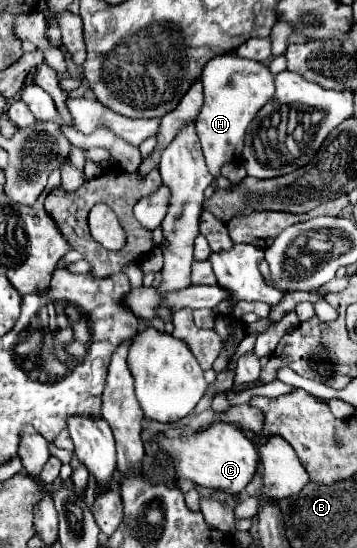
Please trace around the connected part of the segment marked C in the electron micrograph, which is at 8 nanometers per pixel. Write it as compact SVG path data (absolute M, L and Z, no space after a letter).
M217 423L177 439L165 439L163 435L159 435L157 441L159 447L173 457L177 473L181 473L181 479L193 481L199 489L223 491L235 499L239 499L241 491L251 483L261 463L257 445L235 425Z

